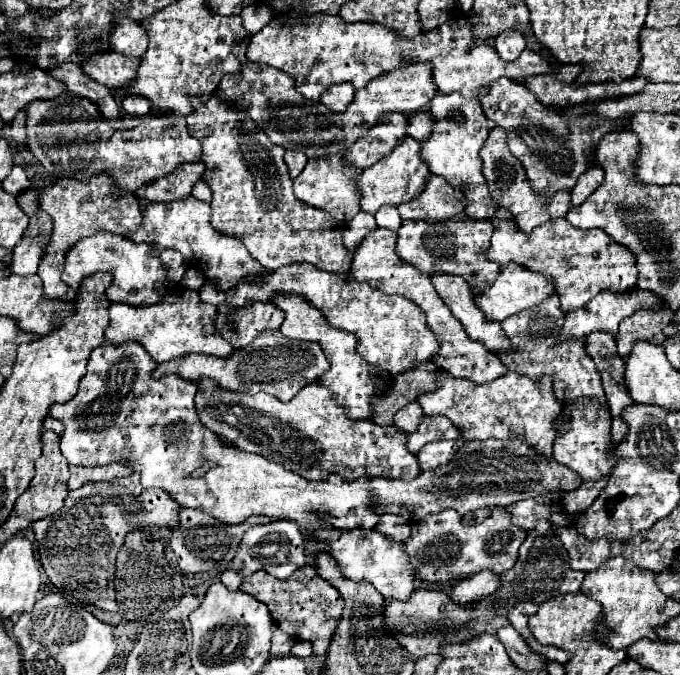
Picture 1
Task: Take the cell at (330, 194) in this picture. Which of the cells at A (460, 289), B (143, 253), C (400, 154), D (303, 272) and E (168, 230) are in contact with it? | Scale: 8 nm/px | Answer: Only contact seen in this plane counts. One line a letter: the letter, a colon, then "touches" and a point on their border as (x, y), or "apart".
A: apart
B: apart
C: touches (358, 190)
D: apart
E: apart

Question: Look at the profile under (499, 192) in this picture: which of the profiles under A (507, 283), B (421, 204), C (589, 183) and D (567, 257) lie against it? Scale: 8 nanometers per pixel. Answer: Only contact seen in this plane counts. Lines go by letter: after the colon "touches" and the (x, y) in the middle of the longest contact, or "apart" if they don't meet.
A: apart
B: apart
C: touches (570, 198)
D: touches (536, 226)

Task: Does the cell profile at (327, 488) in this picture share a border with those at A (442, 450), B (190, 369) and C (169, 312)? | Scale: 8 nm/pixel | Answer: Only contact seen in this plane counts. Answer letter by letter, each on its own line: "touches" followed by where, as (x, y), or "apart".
A: touches (445, 463)
B: touches (171, 374)
C: touches (128, 341)

